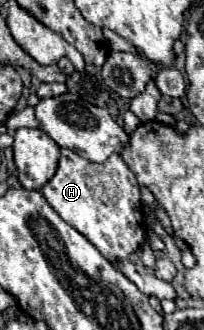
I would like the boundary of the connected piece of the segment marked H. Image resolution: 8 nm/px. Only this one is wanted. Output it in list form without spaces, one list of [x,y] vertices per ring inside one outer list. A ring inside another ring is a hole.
[[[61,149],[59,167],[41,193],[57,215],[85,235],[87,241],[91,241],[95,249],[109,261],[127,259],[145,243],[139,185],[133,171],[117,153],[113,153],[105,163],[91,163],[71,149]]]

